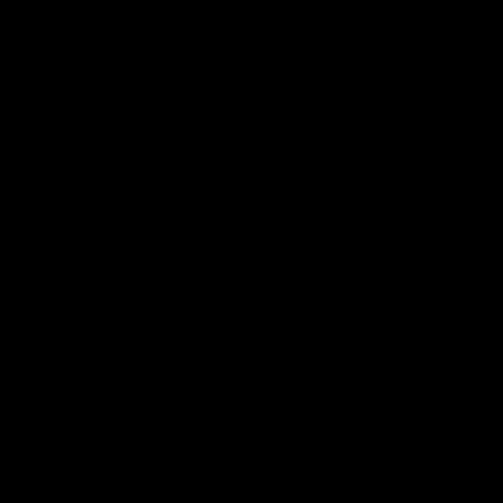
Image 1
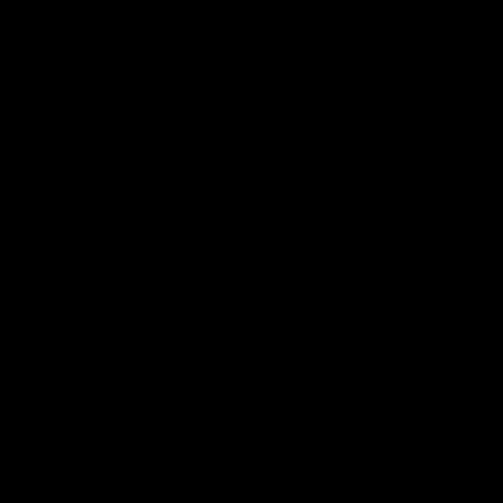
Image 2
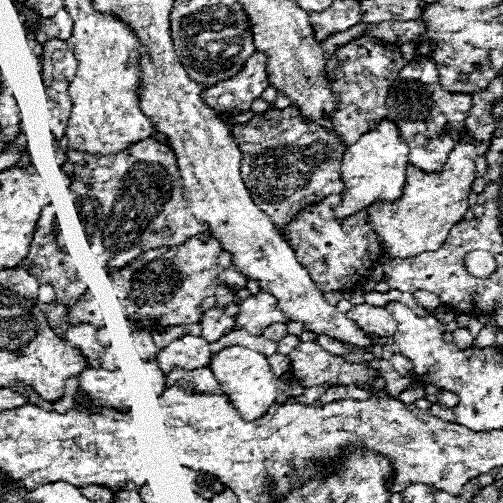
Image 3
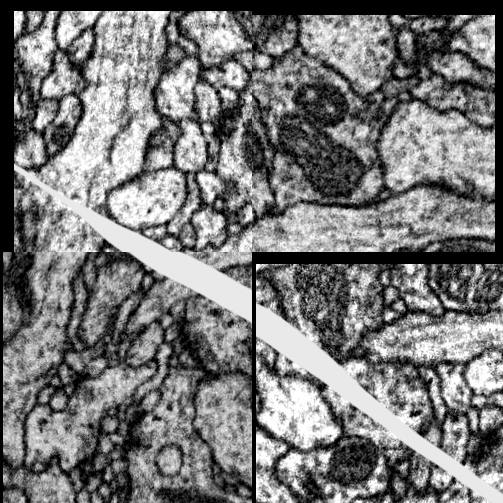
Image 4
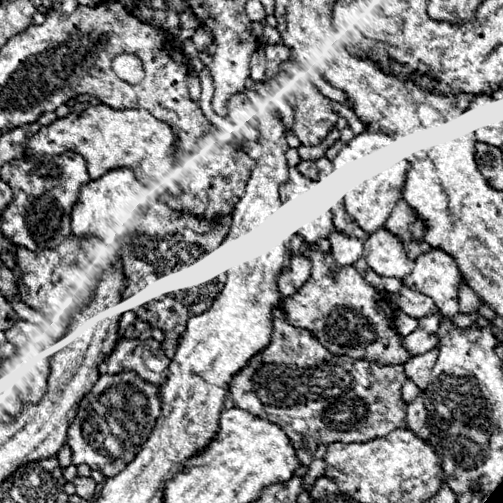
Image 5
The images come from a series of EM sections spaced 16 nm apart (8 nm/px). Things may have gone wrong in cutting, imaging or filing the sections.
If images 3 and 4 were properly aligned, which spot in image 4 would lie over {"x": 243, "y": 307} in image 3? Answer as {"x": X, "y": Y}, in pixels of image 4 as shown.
{"x": 220, "y": 215}

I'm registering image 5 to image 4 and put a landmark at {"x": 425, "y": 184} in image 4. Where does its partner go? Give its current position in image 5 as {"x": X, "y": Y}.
{"x": 214, "y": 435}

